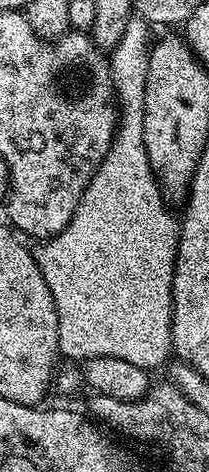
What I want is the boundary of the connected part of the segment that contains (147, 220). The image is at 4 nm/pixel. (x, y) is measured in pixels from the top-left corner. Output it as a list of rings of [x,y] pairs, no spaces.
[[[140,17],[130,19],[127,25],[127,33],[115,45],[115,49],[108,56],[109,69],[113,77],[113,94],[119,108],[117,131],[113,134],[113,144],[109,147],[105,159],[97,167],[92,181],[87,185],[75,213],[69,224],[52,239],[46,239],[36,248],[37,264],[43,273],[43,281],[47,281],[47,289],[51,289],[51,297],[55,297],[55,309],[59,317],[59,341],[58,352],[65,355],[66,360],[84,361],[95,357],[117,357],[119,361],[129,361],[131,365],[139,365],[146,369],[154,369],[161,362],[164,364],[170,358],[173,351],[173,270],[177,264],[177,240],[179,238],[179,223],[168,203],[161,196],[161,190],[157,187],[155,177],[151,173],[151,165],[147,161],[147,149],[143,145],[143,113],[145,112],[145,94],[147,93],[147,65],[149,64],[149,52],[151,50],[151,38],[149,39],[150,24]]]

